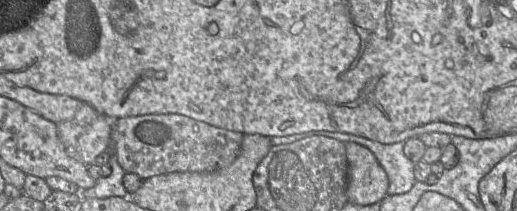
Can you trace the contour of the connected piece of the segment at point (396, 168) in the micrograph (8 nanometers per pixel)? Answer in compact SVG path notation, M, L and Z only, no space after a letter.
M307 131L282 137L272 137L272 146L289 144L294 141L311 137L324 136L339 140L343 143L354 142L369 149L385 170L388 180L388 195L404 194L416 183L414 163L409 160L403 151L404 142L382 144L353 134L328 131Z

